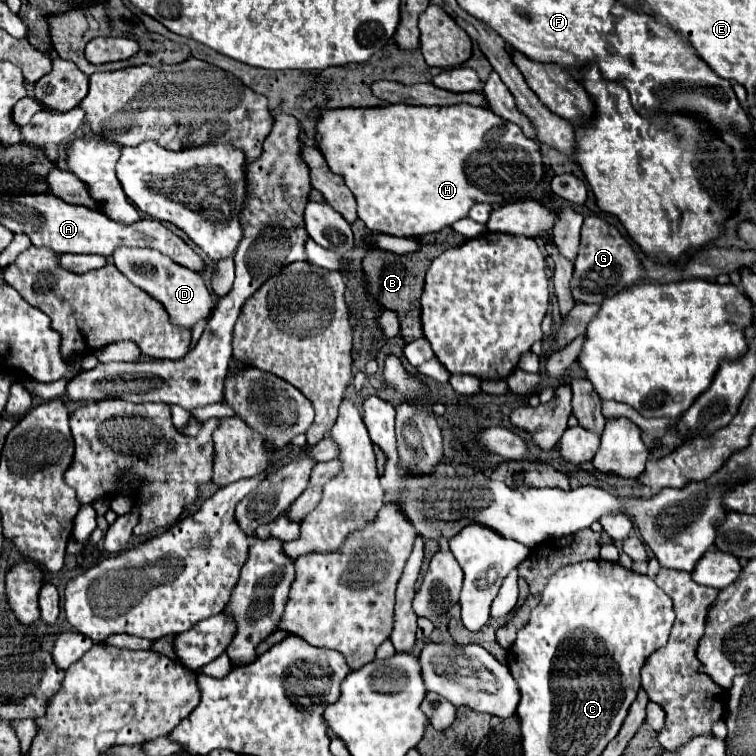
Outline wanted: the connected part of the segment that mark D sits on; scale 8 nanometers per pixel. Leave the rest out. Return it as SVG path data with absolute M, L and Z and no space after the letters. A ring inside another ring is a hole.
M118 248L118 252L114 252L114 256L112 256L112 264L132 284L146 290L150 296L154 296L158 302L162 302L166 312L170 314L172 324L192 328L200 318L212 314L214 300L212 300L210 290L202 282L200 274L172 262L168 256L160 254L158 250L150 250L150 248Z

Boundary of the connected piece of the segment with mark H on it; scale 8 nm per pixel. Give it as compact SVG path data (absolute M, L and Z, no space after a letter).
M384 104L384 106L374 106L374 108L340 108L340 110L330 110L322 112L316 124L316 144L320 152L324 154L330 170L338 176L344 178L346 186L352 190L358 202L358 218L366 224L368 230L372 232L386 232L394 236L422 236L428 232L438 232L444 226L452 226L456 220L466 218L468 210L476 202L486 202L490 206L502 206L506 202L516 202L516 188L526 188L528 184L538 184L544 178L544 166L542 166L542 156L538 150L538 144L528 140L520 128L512 126L512 122L502 120L494 112L490 112L484 106L472 106L472 104L456 104L456 106L406 106L406 104Z

